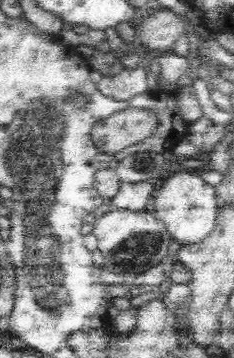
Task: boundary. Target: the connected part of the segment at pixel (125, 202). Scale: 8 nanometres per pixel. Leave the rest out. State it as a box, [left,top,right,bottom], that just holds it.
[111,182,154,212]

